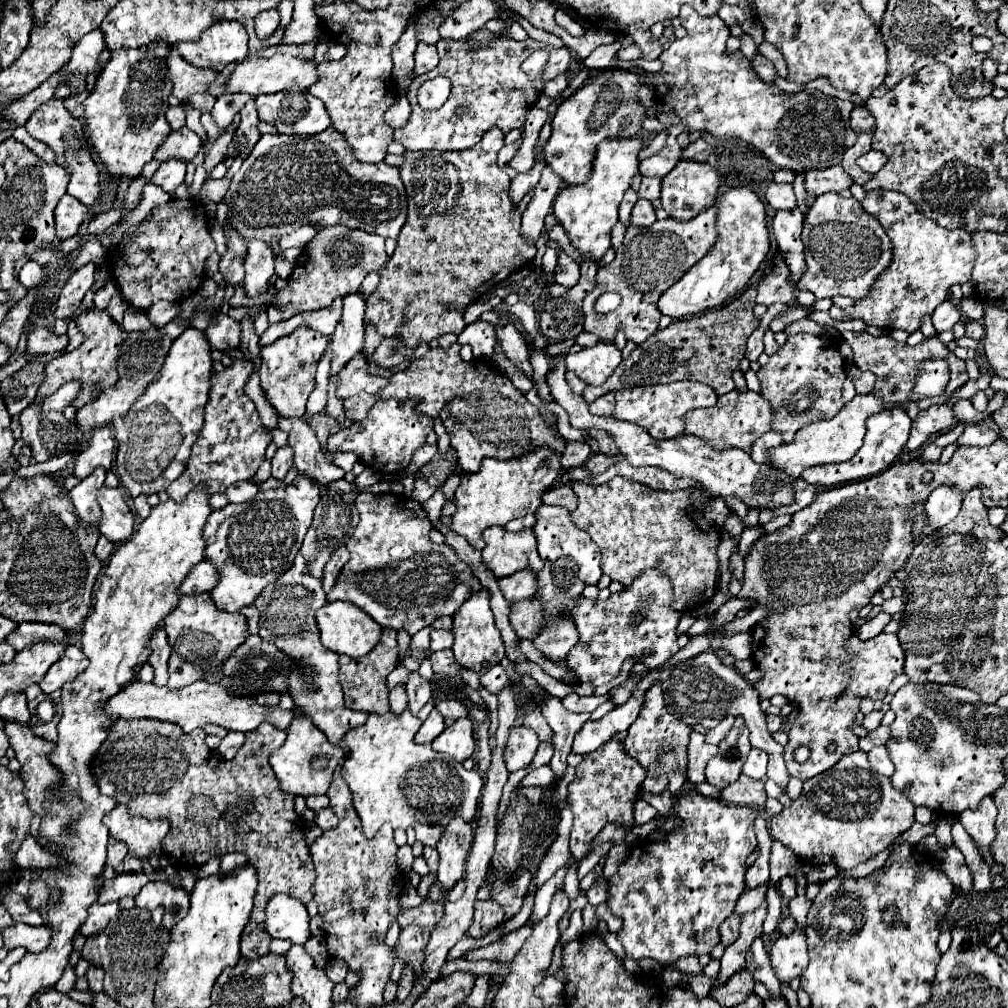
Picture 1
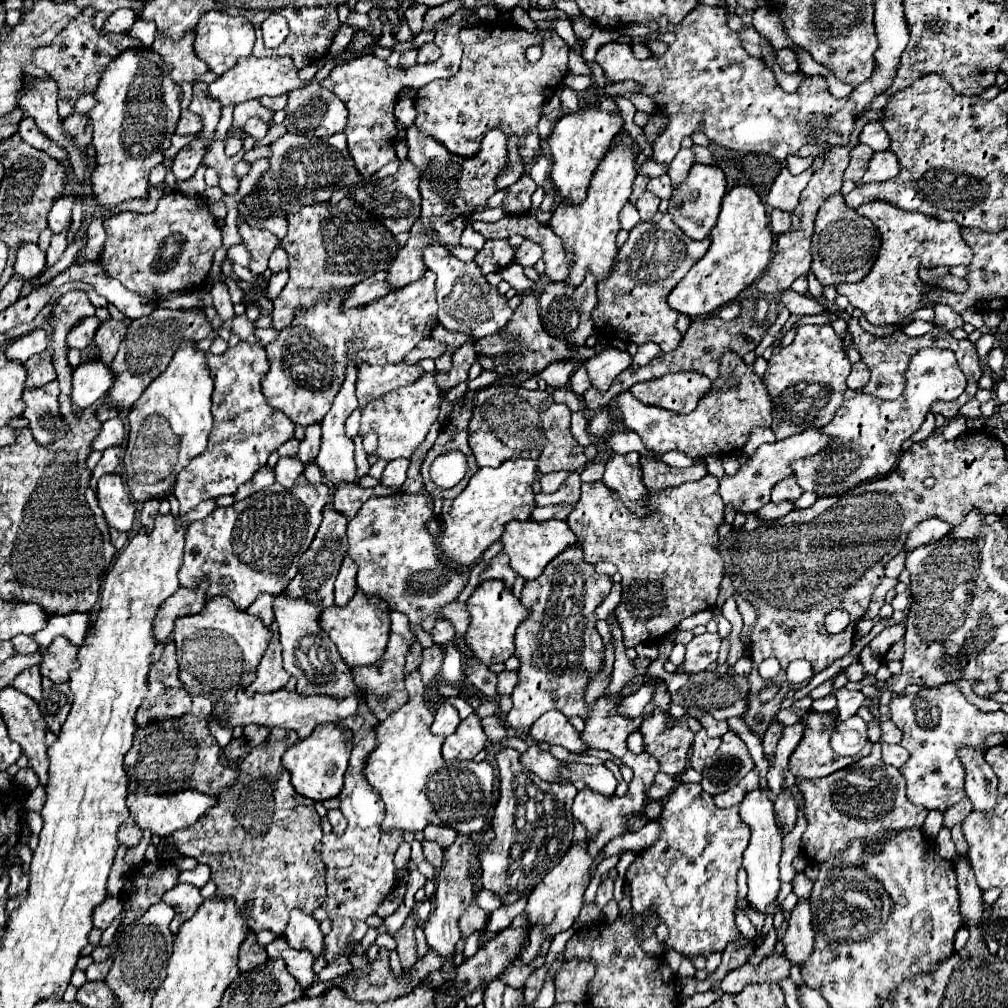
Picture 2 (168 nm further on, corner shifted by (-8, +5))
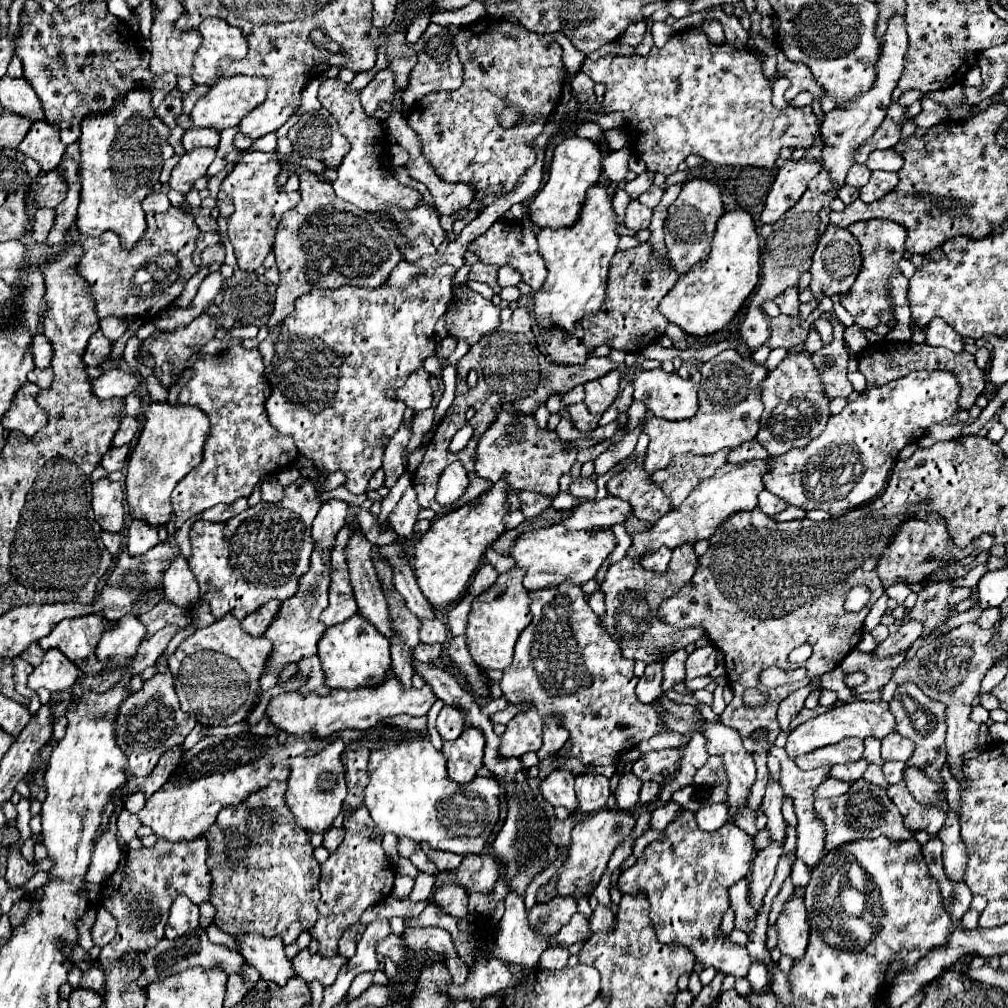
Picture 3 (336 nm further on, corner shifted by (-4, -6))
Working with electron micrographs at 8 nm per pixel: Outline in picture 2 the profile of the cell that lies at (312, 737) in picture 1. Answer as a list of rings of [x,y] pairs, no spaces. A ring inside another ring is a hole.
[[[319,724],[309,738],[297,742],[283,754],[281,764],[291,774],[291,784],[299,794],[311,800],[325,800],[339,796],[343,788],[343,774],[347,770],[351,748],[353,748],[353,740],[347,728],[341,728],[337,724]]]

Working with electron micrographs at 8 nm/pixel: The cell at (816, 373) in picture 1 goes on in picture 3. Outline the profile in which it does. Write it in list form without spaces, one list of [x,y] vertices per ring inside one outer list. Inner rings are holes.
[[[805,349],[801,353],[789,353],[773,371],[769,371],[763,381],[763,405],[761,427],[757,441],[769,451],[769,455],[783,455],[795,447],[807,447],[827,425],[829,419],[829,399],[823,391],[819,371],[811,363],[811,353]]]

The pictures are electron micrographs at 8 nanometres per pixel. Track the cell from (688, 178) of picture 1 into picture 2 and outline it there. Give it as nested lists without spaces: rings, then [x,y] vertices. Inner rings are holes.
[[[693,164],[687,178],[679,188],[673,188],[673,196],[669,198],[669,214],[673,222],[693,240],[703,240],[709,230],[715,226],[719,216],[721,198],[727,192],[725,174],[717,166],[705,166],[705,164]]]

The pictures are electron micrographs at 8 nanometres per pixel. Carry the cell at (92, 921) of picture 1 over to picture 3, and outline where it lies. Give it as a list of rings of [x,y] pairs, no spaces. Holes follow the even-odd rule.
[[[99,907],[97,909],[97,921],[95,921],[93,931],[91,931],[93,943],[99,947],[107,945],[115,937],[115,927],[117,927],[117,921],[111,917],[111,913],[107,909]]]

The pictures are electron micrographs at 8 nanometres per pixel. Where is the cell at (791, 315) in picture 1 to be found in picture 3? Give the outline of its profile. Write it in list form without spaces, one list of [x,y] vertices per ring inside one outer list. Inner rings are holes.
[[[797,285],[795,287],[789,287],[787,291],[783,291],[781,295],[775,297],[775,303],[777,307],[781,309],[783,315],[789,315],[789,317],[797,317],[799,315],[799,299],[797,299]]]

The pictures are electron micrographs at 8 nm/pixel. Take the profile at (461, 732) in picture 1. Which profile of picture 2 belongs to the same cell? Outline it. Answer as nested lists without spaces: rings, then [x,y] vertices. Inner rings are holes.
[[[477,714],[461,720],[457,730],[449,734],[443,742],[443,758],[445,760],[473,760],[477,752],[485,748],[485,732]]]

